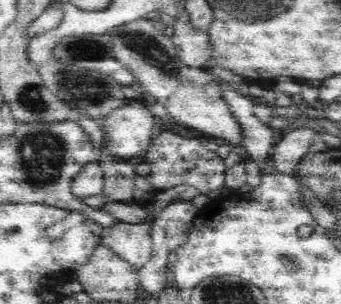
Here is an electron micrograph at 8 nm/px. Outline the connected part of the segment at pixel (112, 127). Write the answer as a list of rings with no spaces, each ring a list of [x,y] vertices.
[[[130,101],[102,119],[104,142],[118,161],[139,160],[159,129],[159,122],[146,106]]]

